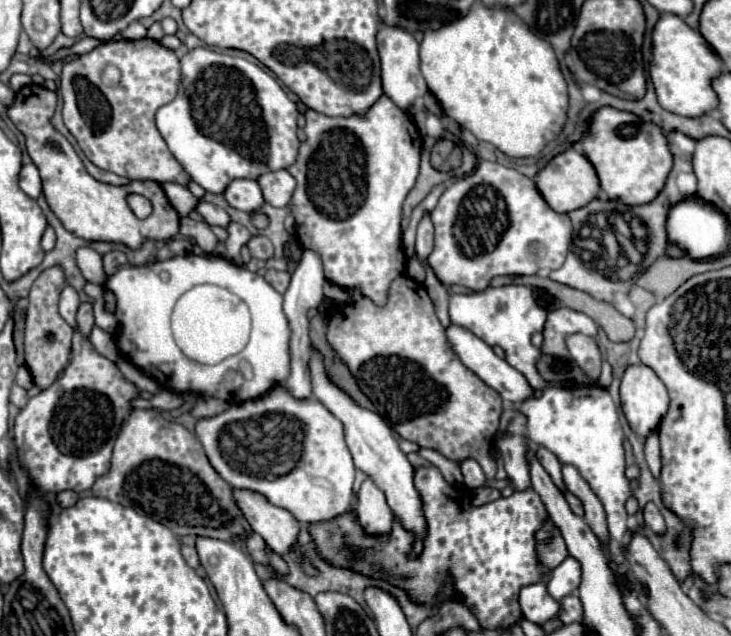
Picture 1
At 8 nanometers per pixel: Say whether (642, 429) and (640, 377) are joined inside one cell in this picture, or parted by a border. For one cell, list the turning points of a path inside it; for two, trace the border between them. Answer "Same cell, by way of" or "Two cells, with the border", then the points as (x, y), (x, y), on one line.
Same cell, by way of (645, 402)

